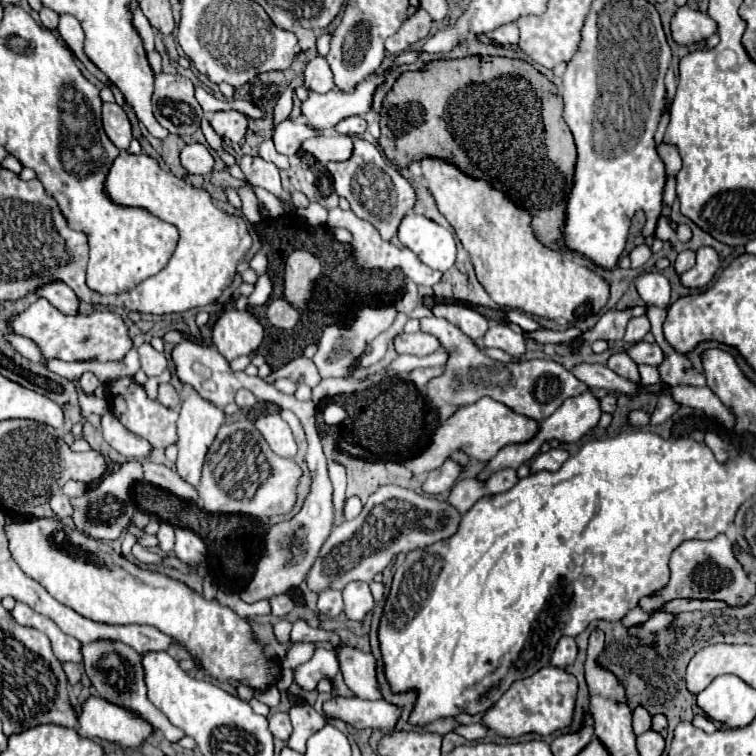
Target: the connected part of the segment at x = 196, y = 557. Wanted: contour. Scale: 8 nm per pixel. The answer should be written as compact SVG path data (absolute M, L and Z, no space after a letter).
M176 529L176 547L174 547L174 555L182 561L188 563L198 563L204 559L206 555L206 545L202 543L202 539L198 535L194 535L192 531L186 529Z

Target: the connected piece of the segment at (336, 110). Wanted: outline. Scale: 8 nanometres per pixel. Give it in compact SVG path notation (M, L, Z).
M384 73L368 77L354 93L342 93L336 87L324 95L310 91L308 99L302 101L302 115L314 131L332 129L338 121L366 113L372 105L374 89L384 81Z

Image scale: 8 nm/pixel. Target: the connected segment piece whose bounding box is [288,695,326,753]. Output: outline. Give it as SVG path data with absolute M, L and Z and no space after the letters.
M288 695L288 699L290 699L288 715L290 715L292 727L294 727L294 731L288 739L288 745L294 751L304 753L306 751L306 739L310 737L310 733L316 733L326 721L308 701L304 701L304 699L294 701L294 695Z

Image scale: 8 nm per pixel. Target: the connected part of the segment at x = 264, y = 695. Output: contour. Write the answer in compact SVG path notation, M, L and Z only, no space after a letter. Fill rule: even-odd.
M268 687L266 691L254 691L258 701L266 701L268 707L276 707L280 701L280 691L276 687Z

